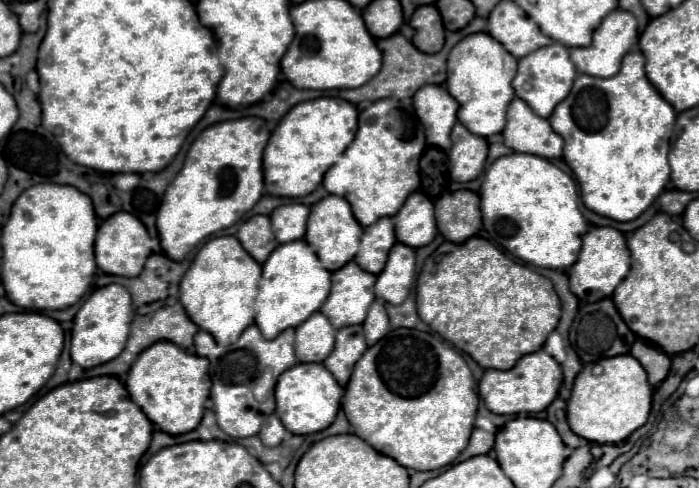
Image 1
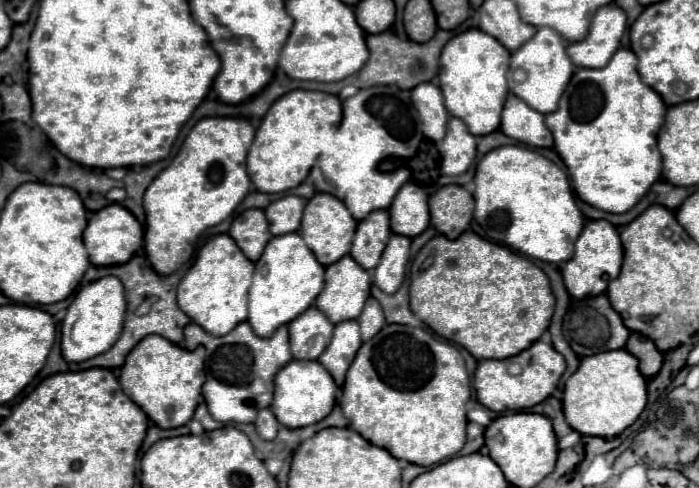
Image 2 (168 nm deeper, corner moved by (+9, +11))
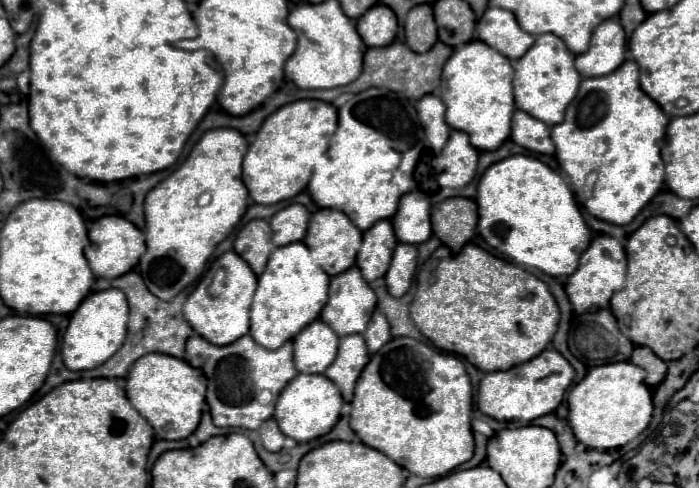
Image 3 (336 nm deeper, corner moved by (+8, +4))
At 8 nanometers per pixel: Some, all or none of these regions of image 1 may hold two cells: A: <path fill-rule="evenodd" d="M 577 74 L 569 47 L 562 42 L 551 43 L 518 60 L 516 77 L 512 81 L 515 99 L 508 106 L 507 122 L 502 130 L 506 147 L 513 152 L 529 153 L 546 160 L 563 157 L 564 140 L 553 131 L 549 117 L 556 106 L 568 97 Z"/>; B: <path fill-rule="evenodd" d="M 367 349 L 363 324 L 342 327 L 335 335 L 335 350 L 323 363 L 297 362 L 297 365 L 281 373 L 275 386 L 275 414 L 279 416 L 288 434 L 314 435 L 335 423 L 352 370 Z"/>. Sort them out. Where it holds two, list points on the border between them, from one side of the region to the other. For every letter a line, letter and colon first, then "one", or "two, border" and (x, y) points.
A: two, border (515, 97), (521, 98), (538, 115), (548, 119)
B: two, border (323, 363), (323, 366), (344, 388)

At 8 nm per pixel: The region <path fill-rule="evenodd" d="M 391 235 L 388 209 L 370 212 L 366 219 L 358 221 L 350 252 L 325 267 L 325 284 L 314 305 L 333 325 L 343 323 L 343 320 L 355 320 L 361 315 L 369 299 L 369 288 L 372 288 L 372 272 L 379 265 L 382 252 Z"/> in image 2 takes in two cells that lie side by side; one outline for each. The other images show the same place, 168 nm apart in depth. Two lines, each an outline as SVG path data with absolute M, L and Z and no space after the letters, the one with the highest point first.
M388 209L370 212L366 219L358 221L348 254L360 267L373 272L391 235Z
M349 254L335 263L325 267L324 287L315 300L314 305L323 312L331 323L343 323L343 320L355 320L361 315L367 299L369 288L372 288L372 272L360 267Z

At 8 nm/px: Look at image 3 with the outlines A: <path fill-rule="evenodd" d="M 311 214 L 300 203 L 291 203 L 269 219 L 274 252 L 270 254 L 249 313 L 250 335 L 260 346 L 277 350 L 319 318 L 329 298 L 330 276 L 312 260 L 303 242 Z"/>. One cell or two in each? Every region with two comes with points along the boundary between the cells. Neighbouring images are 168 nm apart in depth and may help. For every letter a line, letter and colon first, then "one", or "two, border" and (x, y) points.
A: two, border (302, 242), (290, 242), (275, 246)

